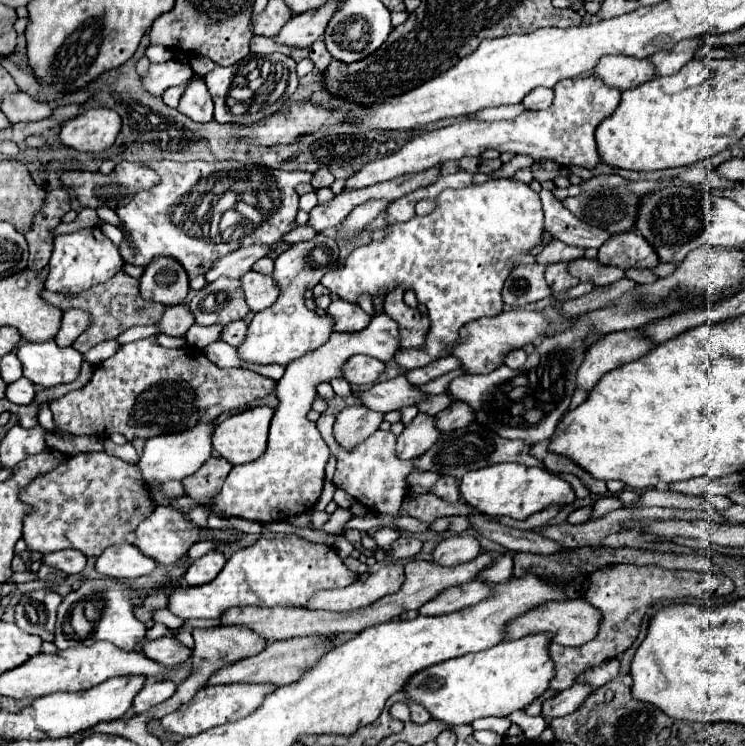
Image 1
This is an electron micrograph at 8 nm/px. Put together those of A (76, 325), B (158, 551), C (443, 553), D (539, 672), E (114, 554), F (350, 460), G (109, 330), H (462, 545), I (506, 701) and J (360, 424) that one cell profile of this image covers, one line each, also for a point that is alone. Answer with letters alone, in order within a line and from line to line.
A
B
C H
D I
E
F
G
J

